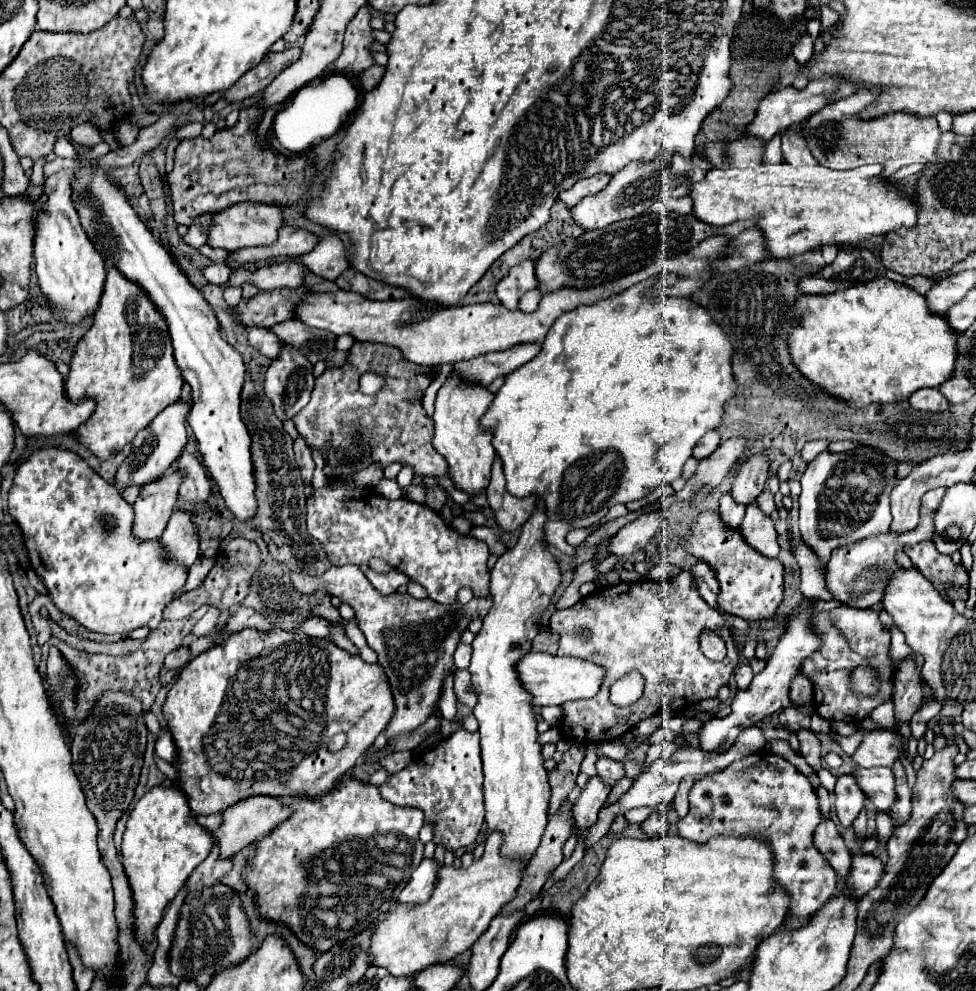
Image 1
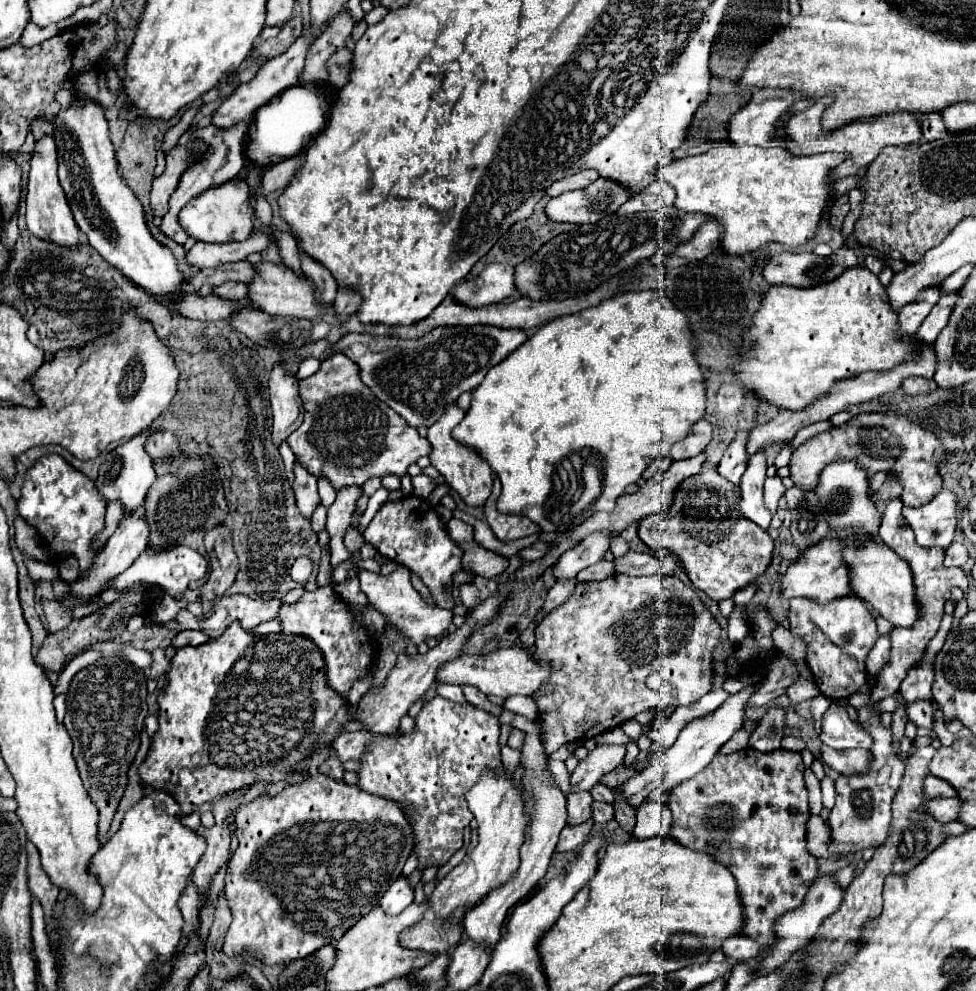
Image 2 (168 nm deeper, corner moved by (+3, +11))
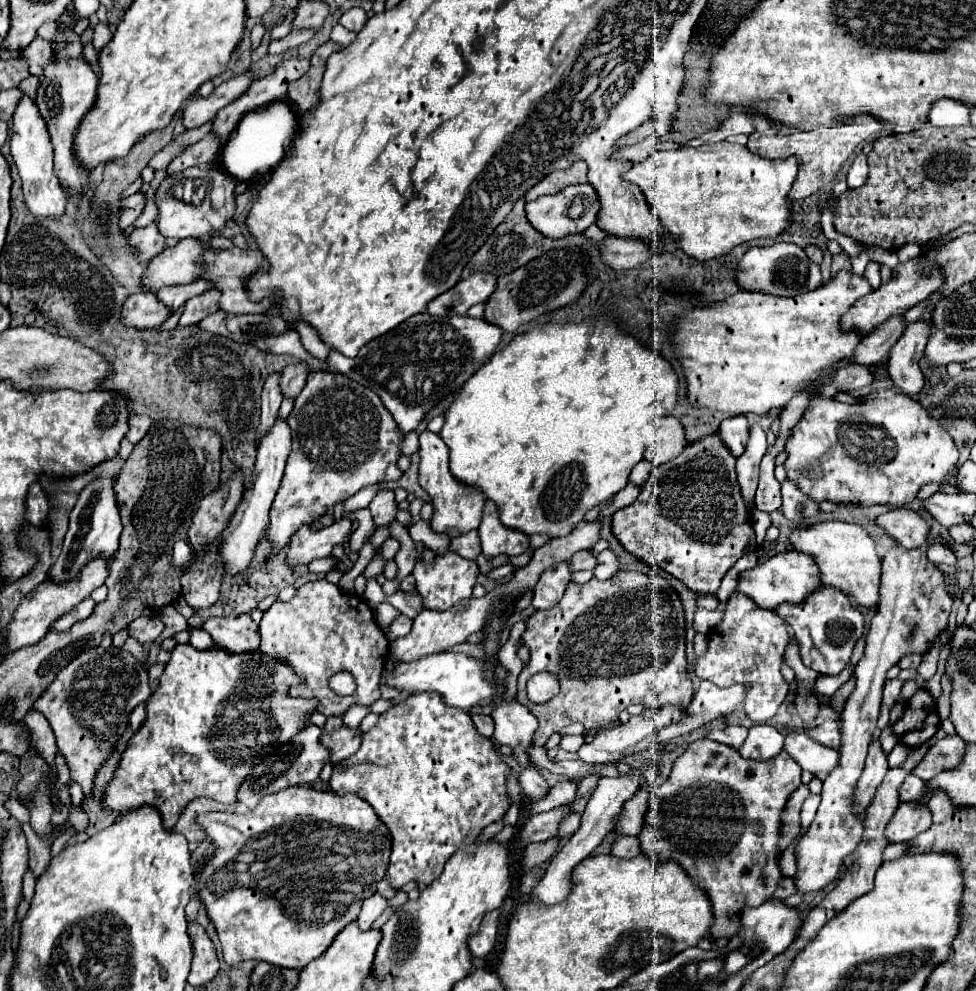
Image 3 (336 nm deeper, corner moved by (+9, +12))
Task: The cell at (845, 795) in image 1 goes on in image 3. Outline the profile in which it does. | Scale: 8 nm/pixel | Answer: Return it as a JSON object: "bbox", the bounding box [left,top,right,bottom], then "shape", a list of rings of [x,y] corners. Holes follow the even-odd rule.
{"bbox":[793,544,953,894],"shape":[[[893,544],[893,548],[883,558],[879,606],[867,632],[865,654],[855,668],[857,686],[847,698],[841,712],[839,764],[823,780],[817,816],[813,824],[801,834],[795,848],[797,874],[793,876],[793,880],[797,892],[807,894],[825,888],[831,880],[835,880],[841,868],[841,860],[857,848],[859,836],[863,834],[863,820],[861,816],[853,816],[853,788],[865,766],[867,748],[879,716],[885,674],[891,666],[899,664],[905,654],[925,654],[933,648],[939,634],[947,628],[951,604],[953,600],[947,592],[939,566],[933,564],[923,554],[923,550],[905,550],[899,548],[899,544]]]}

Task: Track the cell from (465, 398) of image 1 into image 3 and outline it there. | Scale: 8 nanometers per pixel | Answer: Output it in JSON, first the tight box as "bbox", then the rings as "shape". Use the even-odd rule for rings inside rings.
{"bbox":[419,430,485,538],"shape":[[[425,430],[419,436],[419,456],[421,456],[421,464],[419,464],[419,484],[421,488],[431,496],[433,502],[433,518],[431,518],[431,528],[439,534],[447,534],[451,538],[461,536],[469,530],[477,530],[479,522],[483,518],[483,504],[485,498],[481,492],[461,484],[459,480],[455,480],[449,474],[449,448],[447,444],[441,440],[439,434],[433,434],[429,430]]]}

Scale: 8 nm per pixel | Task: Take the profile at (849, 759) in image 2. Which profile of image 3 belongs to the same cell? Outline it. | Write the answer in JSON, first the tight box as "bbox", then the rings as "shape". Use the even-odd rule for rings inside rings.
{"bbox":[783,732,839,774],"shape":[[[793,732],[785,734],[783,750],[803,768],[813,774],[827,774],[835,764],[839,764],[839,752],[833,748],[823,748],[823,744],[815,744],[815,740],[807,738],[807,734]]]}

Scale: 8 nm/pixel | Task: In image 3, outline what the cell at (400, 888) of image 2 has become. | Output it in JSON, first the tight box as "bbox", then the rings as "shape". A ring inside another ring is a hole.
{"bbox":[357,894,387,930],"shape":[[[373,894],[371,898],[363,900],[361,904],[361,912],[357,916],[357,924],[359,924],[359,930],[369,930],[371,924],[387,910],[387,900],[379,894]]]}

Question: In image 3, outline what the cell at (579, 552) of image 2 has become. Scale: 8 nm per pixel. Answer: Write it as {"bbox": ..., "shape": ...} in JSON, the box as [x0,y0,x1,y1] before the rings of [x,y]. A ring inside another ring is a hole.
{"bbox":[531,562,571,610],"shape":[[[559,562],[551,566],[547,572],[543,572],[543,576],[539,578],[539,582],[533,588],[533,602],[531,602],[533,608],[535,610],[553,608],[561,600],[569,584],[569,578],[571,578],[571,570],[567,562]]]}

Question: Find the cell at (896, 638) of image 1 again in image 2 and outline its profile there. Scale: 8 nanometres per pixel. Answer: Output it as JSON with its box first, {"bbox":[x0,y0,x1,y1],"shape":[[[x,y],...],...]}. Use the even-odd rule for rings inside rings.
{"bbox":[867,633,891,677],"shape":[[[889,633],[881,635],[881,637],[877,639],[873,651],[871,651],[869,657],[867,657],[867,673],[869,673],[871,677],[879,675],[881,669],[883,669],[883,667],[887,665],[887,661],[889,661],[889,655],[891,655],[891,641],[889,641],[889,639],[891,639]]]}

